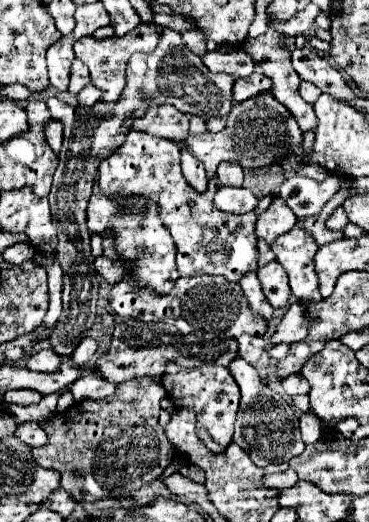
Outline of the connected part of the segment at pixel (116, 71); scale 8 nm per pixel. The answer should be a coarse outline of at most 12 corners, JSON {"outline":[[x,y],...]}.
{"outline":[[141,23],[125,37],[75,43],[101,101],[119,101],[125,67],[157,45],[159,27]]}

